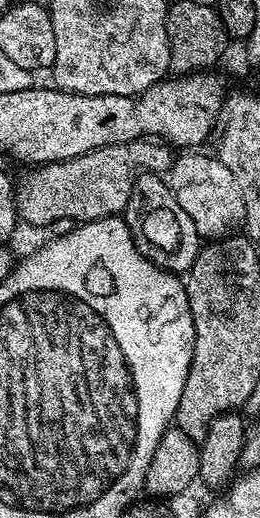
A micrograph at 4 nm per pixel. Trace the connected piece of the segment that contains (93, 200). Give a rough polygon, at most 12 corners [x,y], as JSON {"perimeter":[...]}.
{"perimeter":[[152,138],[37,165],[16,186],[21,221],[120,216],[138,174],[164,174]]}

